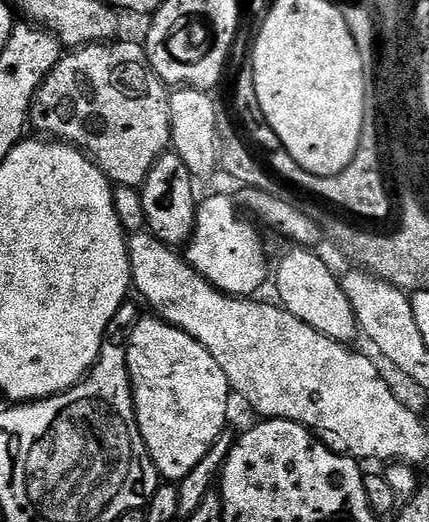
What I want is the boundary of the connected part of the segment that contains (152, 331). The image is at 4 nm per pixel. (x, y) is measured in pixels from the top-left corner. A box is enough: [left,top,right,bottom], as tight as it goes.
[125,315,231,482]

